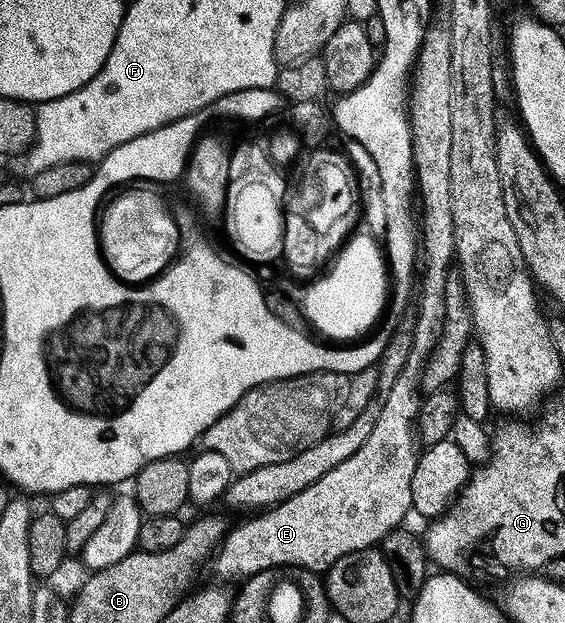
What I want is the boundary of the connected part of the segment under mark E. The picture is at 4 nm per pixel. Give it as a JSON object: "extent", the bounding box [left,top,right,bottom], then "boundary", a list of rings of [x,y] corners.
{"extent":[213,26,455,579],"boundary":[[[428,26],[423,33],[423,43],[419,46],[419,55],[409,75],[409,98],[405,110],[411,125],[411,157],[417,199],[423,202],[423,231],[421,227],[421,271],[423,267],[423,289],[419,293],[419,316],[415,319],[415,327],[411,331],[411,352],[409,361],[405,361],[405,369],[397,381],[393,381],[393,389],[383,400],[381,417],[377,417],[377,426],[365,445],[353,453],[337,469],[329,469],[325,477],[313,481],[309,489],[301,489],[293,497],[283,503],[277,503],[258,512],[256,519],[247,519],[237,527],[232,526],[223,536],[213,555],[215,571],[223,579],[231,579],[234,575],[250,577],[268,569],[302,569],[316,573],[326,572],[328,567],[341,557],[352,555],[355,551],[365,551],[379,545],[390,531],[396,530],[399,523],[412,510],[411,486],[413,485],[413,469],[417,458],[417,436],[415,420],[419,418],[421,388],[419,376],[423,373],[423,364],[427,362],[439,334],[443,328],[445,313],[445,281],[453,267],[455,258],[455,238],[453,237],[453,201],[449,185],[449,161],[453,153],[453,125],[449,125],[449,97],[451,96],[451,42],[446,26]]]}

